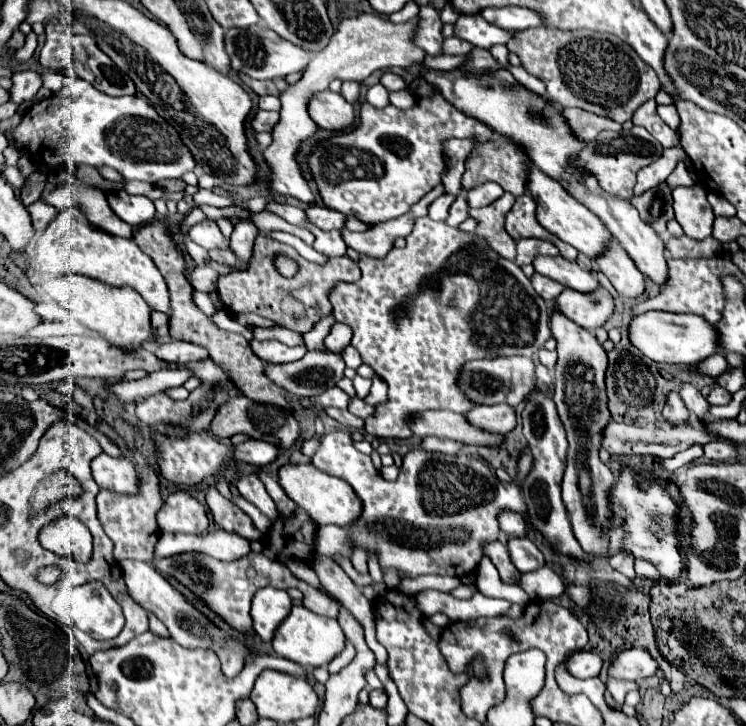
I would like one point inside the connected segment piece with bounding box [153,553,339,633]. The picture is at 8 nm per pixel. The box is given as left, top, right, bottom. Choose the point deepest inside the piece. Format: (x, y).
(227, 587)

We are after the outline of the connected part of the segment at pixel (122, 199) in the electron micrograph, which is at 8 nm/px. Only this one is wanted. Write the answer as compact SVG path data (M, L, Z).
M115 191L107 195L109 205L129 225L145 225L155 219L155 207L153 201L147 197L129 195L127 191Z

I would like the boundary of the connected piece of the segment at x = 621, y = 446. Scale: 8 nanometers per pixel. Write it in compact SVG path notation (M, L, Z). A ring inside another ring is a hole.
M609 423L603 435L603 449L607 449L611 455L653 455L653 457L673 457L679 451L689 449L691 445L705 445L711 441L725 441L711 431L705 431L701 425L679 425L679 427L633 427L623 423Z

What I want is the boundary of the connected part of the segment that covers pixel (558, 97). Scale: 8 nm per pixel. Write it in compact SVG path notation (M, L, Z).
M533 27L517 31L507 43L507 49L521 59L525 71L537 75L537 79L545 83L545 99L549 99L549 103L579 107L617 123L629 121L635 109L647 99L653 99L661 89L655 71L633 51L633 47L607 33Z

